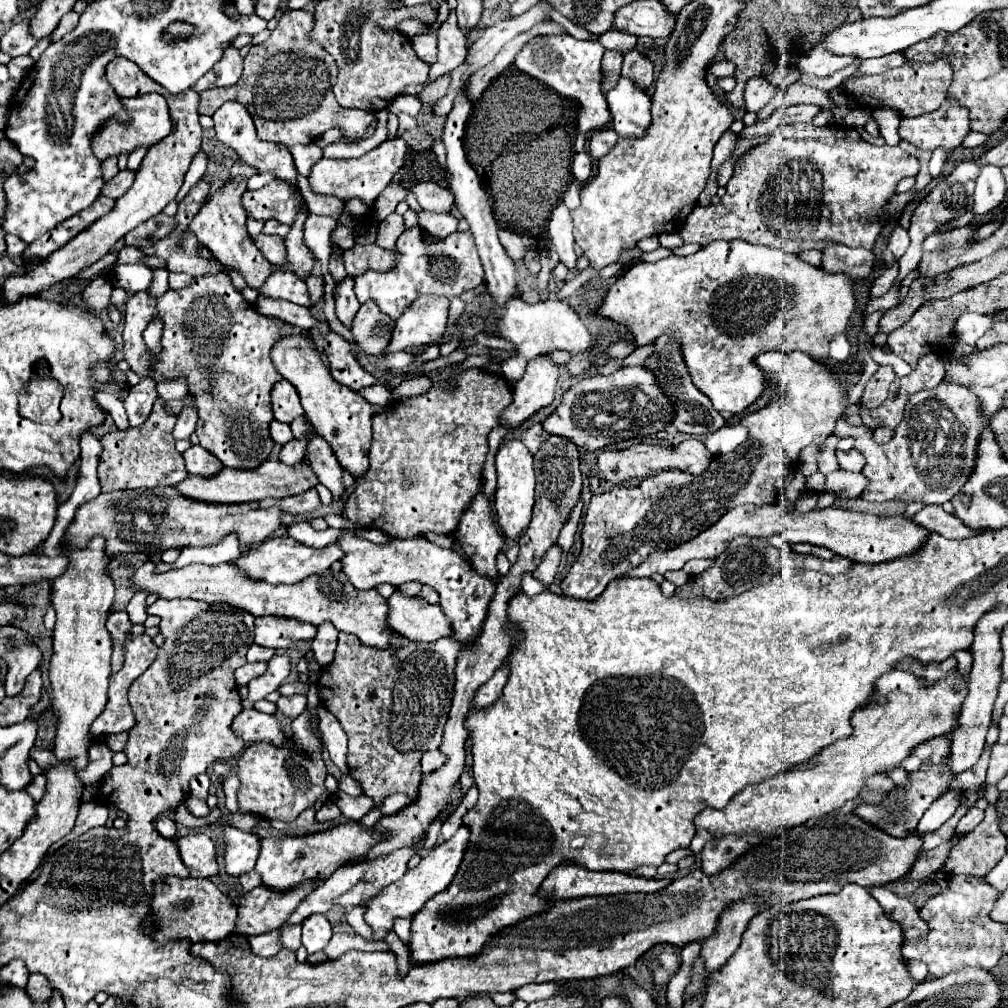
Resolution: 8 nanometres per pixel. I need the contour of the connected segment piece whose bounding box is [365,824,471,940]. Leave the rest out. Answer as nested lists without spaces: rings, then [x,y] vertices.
[[[461,824],[461,828],[457,830],[457,834],[453,838],[449,838],[443,844],[435,846],[429,854],[425,854],[421,858],[421,862],[415,868],[407,870],[401,880],[397,880],[395,884],[383,888],[383,892],[379,892],[379,896],[375,896],[375,900],[371,900],[371,904],[367,904],[365,920],[373,928],[375,940],[383,940],[385,932],[391,930],[391,926],[393,926],[393,918],[411,918],[411,916],[415,916],[425,906],[425,902],[429,898],[433,898],[435,894],[449,888],[449,884],[453,882],[453,878],[455,878],[455,874],[457,874],[457,870],[463,862],[465,852],[467,852],[469,838],[471,838],[471,830],[465,824]]]

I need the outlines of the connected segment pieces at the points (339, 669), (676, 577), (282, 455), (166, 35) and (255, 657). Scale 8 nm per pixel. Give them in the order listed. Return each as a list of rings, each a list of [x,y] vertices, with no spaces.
[[[391,630],[389,636],[391,646],[373,648],[365,646],[361,640],[357,640],[357,636],[341,634],[333,662],[321,670],[315,682],[321,704],[333,716],[337,716],[349,736],[349,776],[361,784],[363,794],[375,802],[375,808],[381,808],[383,800],[391,794],[417,794],[421,780],[421,754],[439,748],[443,740],[443,724],[447,722],[455,684],[453,668],[461,650],[451,638],[419,644],[395,630]]]
[[[684,570],[678,571],[668,571],[664,574],[664,578],[673,584],[676,587],[681,587],[689,580],[690,576]]]
[[[291,440],[287,442],[281,450],[279,450],[279,462],[287,464],[287,466],[295,466],[303,460],[305,456],[305,446],[307,446],[307,440]]]
[[[177,20],[177,22],[169,24],[169,28],[163,32],[163,40],[167,40],[167,42],[187,40],[189,36],[193,36],[193,32],[195,32],[195,26],[193,24],[189,24],[189,22],[183,24],[181,20]]]
[[[253,644],[253,646],[249,648],[249,652],[247,652],[247,662],[267,662],[267,660],[273,658],[273,654],[275,654],[275,650]]]

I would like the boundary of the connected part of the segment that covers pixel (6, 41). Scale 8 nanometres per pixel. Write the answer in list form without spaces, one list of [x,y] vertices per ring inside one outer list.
[[[23,18],[17,24],[9,26],[9,30],[1,36],[1,50],[11,58],[29,54],[31,48],[37,46],[37,38],[31,34],[31,20]]]

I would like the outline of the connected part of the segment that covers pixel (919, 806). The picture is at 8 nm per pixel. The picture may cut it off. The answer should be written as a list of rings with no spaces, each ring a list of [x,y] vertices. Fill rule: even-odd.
[[[987,746],[985,752],[981,754],[981,758],[977,760],[977,764],[959,774],[957,778],[951,780],[951,770],[949,770],[949,760],[945,760],[943,764],[931,764],[931,768],[921,768],[919,772],[911,772],[911,788],[895,788],[893,792],[887,794],[887,798],[879,804],[879,806],[859,806],[855,810],[855,814],[863,820],[871,820],[871,824],[875,824],[877,828],[883,828],[887,834],[891,836],[905,836],[907,830],[915,828],[917,822],[921,820],[923,812],[947,790],[955,790],[955,788],[973,788],[973,786],[979,786],[985,782],[985,772],[987,772],[987,764],[989,764],[989,754],[991,754],[991,748]]]

